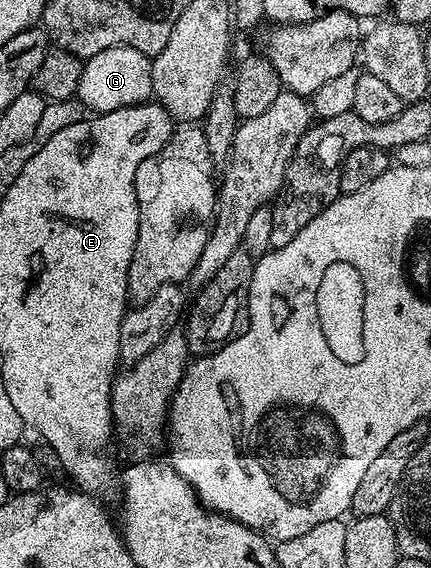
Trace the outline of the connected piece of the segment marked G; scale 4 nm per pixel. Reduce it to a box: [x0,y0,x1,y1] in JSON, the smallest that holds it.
[75,47,153,115]

